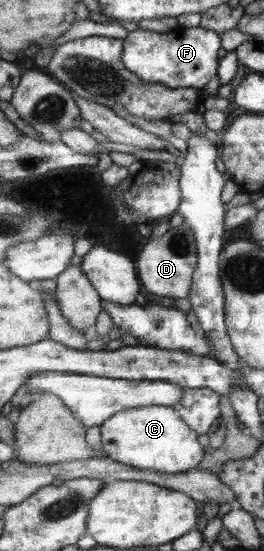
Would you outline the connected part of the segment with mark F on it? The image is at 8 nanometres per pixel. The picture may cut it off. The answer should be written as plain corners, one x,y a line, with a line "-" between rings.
177,26
167,32
150,30
131,31
124,39
124,66
144,83
159,83
173,89
193,87
202,89
213,79
218,70
218,51
221,38
217,32
204,27

